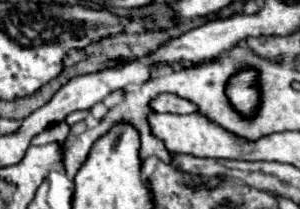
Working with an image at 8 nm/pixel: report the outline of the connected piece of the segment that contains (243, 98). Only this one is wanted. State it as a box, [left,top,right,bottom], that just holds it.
[225,68,261,118]

